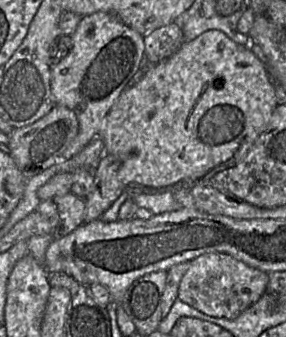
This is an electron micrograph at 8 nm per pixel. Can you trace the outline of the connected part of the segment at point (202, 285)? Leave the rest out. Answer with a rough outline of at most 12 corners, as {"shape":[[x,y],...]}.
{"shape":[[222,253],[190,262],[178,300],[233,320],[269,274]]}

